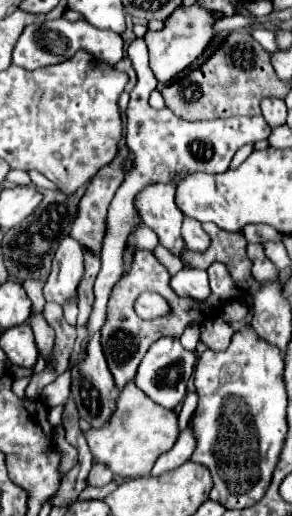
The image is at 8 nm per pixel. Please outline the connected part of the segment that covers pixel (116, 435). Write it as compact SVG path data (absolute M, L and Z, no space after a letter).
M128 382L128 386L124 386L118 398L118 406L110 422L100 430L92 428L84 432L84 436L96 460L106 464L116 476L148 476L156 458L168 452L180 436L178 414L174 410L164 410L160 404L152 402L152 398L140 392L140 388L134 382Z

